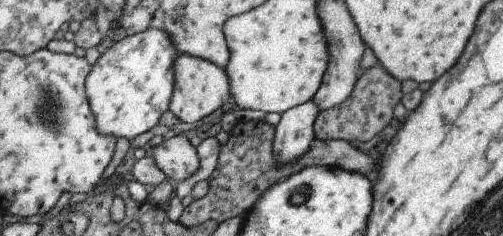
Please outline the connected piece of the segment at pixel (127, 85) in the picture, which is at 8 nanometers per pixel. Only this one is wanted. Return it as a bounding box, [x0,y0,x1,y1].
[88,27,180,141]

